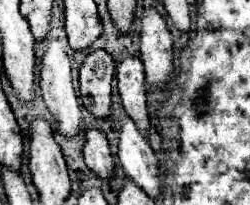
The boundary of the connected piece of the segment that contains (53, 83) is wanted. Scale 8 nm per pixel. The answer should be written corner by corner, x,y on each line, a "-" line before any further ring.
47,40
53,48
57,48
55,54
45,54
43,66
41,66
41,94
49,108
49,112
55,118
57,134
63,138
75,138
87,130
81,114
79,100
73,90
71,82
71,64
69,56
59,48
59,40

